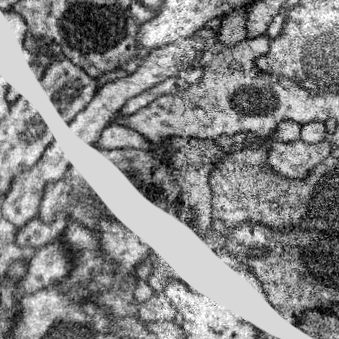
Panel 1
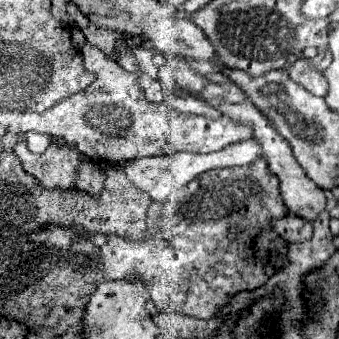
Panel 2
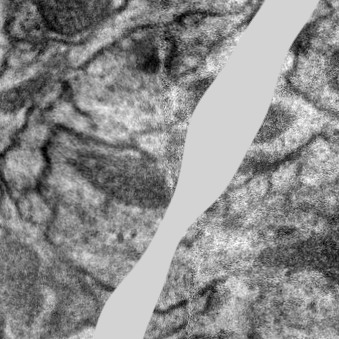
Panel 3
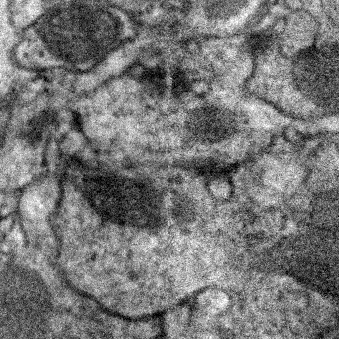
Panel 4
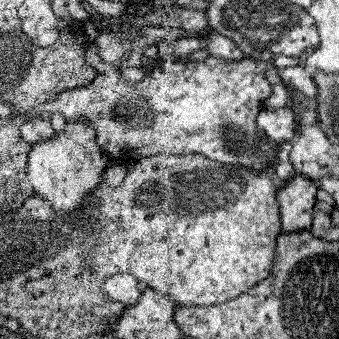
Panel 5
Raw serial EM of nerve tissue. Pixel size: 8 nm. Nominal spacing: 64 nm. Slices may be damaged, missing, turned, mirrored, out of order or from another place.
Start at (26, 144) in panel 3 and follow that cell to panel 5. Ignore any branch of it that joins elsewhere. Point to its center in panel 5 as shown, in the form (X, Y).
(296, 196)

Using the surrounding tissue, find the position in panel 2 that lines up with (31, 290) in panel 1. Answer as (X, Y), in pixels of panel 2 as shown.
(290, 273)

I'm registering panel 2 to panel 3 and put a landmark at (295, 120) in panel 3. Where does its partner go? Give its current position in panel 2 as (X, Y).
(83, 121)

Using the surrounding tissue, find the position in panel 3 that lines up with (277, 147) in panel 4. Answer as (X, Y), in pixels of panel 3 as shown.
(315, 145)

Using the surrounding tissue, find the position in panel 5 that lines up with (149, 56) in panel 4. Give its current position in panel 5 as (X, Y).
(187, 43)

